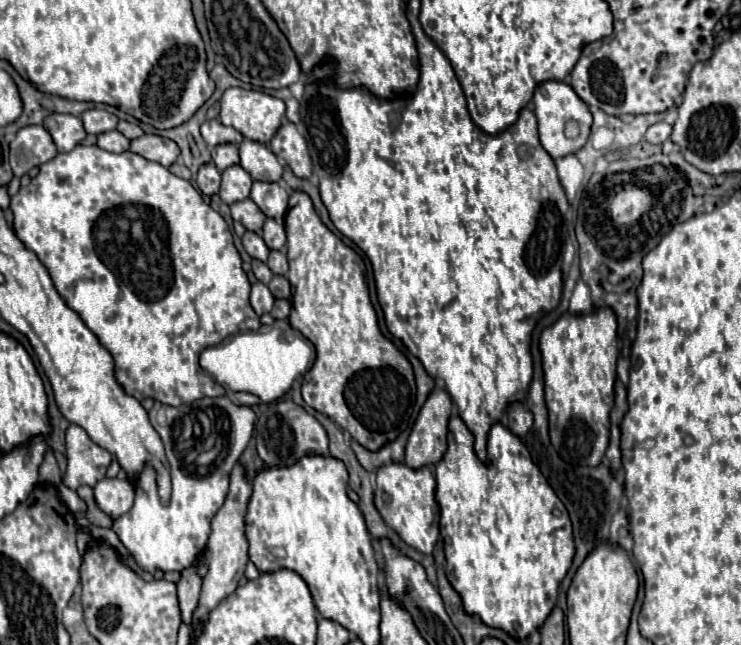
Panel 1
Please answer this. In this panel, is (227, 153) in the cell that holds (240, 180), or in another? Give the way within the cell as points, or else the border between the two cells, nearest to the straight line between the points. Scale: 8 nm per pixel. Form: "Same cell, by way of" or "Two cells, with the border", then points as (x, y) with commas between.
Two cells, with the border (221, 172), (223, 172), (227, 167), (231, 167), (231, 165), (240, 164)

